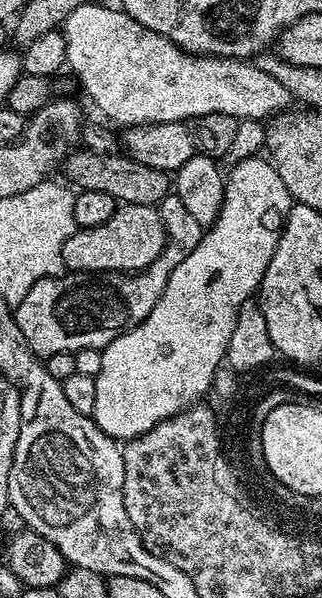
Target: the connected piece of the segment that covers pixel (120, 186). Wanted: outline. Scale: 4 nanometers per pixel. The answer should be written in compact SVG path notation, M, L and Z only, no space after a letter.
M78 147L65 158L66 173L78 184L79 190L108 191L119 203L127 205L161 205L165 197L171 196L172 177L156 167L144 167L144 163L132 160L128 155L93 153L85 147Z

